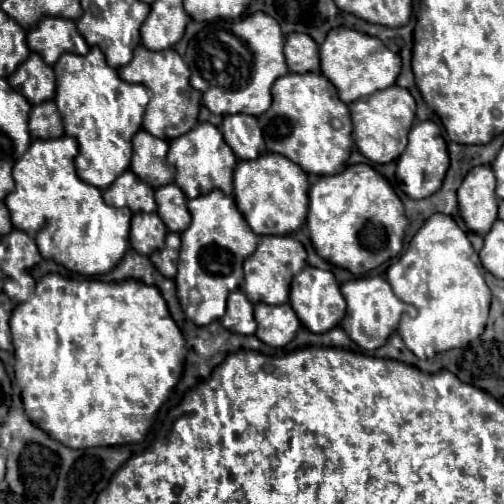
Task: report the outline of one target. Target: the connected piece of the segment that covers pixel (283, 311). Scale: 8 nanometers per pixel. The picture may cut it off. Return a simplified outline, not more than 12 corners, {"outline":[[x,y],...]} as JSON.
{"outline":[[255,305],[257,337],[287,345],[301,327],[293,307]]}

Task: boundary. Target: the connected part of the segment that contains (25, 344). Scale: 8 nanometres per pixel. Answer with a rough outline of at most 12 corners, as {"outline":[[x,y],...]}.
{"outline":[[49,273],[9,327],[27,417],[141,443],[185,339],[159,289]]}

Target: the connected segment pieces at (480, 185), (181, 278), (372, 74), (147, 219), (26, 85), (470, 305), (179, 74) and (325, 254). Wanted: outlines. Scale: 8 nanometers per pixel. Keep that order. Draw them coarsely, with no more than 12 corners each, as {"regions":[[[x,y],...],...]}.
{"regions":[[[473,167],[459,191],[469,231],[487,235],[497,219],[495,175]],[[219,189],[191,199],[177,297],[195,325],[225,315],[259,237]],[[347,27],[319,47],[321,73],[351,103],[391,87],[401,57]],[[135,213],[131,247],[151,255],[165,245],[167,227],[157,213]],[[31,53],[9,85],[31,105],[55,97],[53,67]],[[433,213],[387,269],[419,359],[483,333],[478,253]],[[139,45],[119,69],[153,91],[143,129],[169,141],[197,125],[201,93],[175,49]],[[371,165],[309,189],[315,251],[353,275],[395,259],[407,217]]]}

